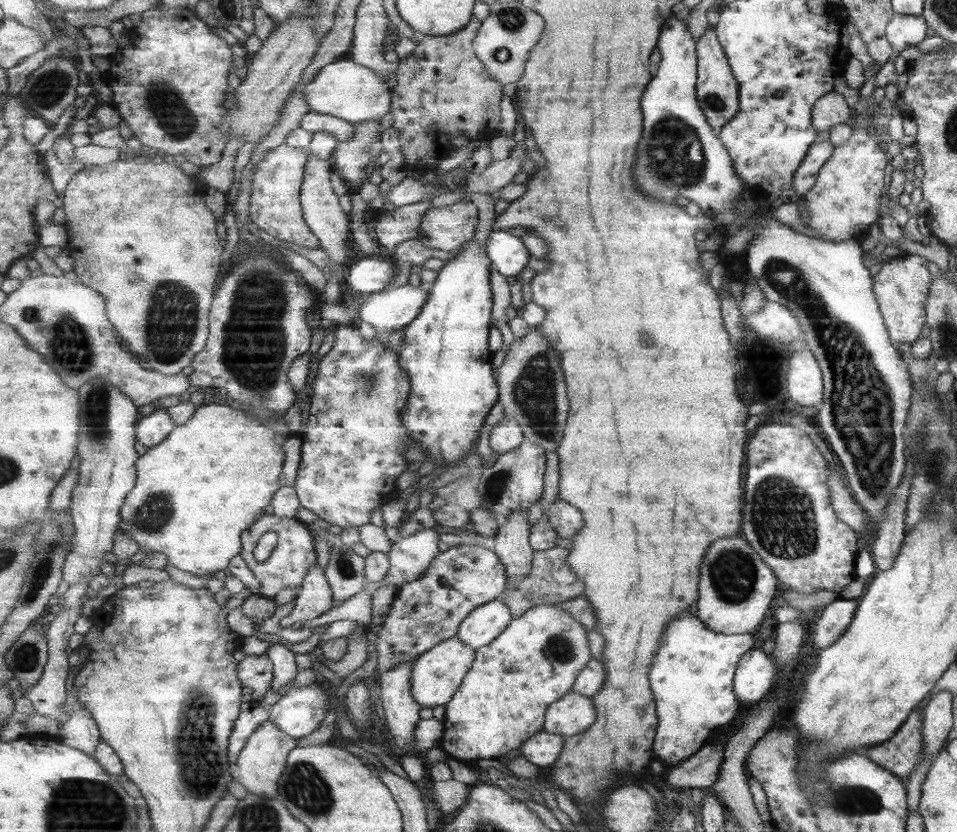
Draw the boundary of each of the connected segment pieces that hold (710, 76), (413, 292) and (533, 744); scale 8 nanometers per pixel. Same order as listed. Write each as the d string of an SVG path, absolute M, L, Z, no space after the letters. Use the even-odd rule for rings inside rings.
M713 28L704 32L700 38L696 39L697 56L697 101L698 105L706 115L708 124L715 130L723 127L739 110L738 85L736 76L731 71L725 49L717 38L717 31Z
M412 284L391 286L382 292L375 292L368 297L368 301L362 303L362 321L370 323L378 332L388 332L396 330L405 330L422 314L426 304L428 304L431 290L428 290L430 285L421 284L413 286Z
M545 730L525 742L522 756L539 767L552 768L562 757L567 740L566 735L552 734Z

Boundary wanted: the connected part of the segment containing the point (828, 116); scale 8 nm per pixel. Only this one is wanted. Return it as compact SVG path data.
M837 91L822 95L811 110L812 126L816 132L830 131L836 124L852 122L853 110L848 106L844 96Z

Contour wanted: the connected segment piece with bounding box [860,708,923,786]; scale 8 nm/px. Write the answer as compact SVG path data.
M914 708L892 738L878 745L860 749L870 761L894 773L904 786L907 786L908 777L916 769L916 763L921 758L922 713Z

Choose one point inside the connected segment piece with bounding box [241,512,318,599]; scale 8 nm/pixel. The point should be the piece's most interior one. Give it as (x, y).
(296, 553)

